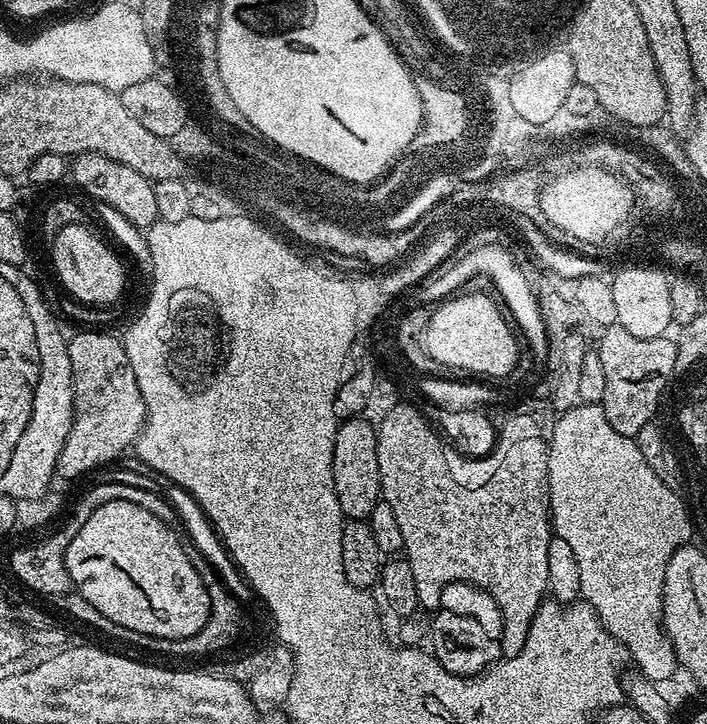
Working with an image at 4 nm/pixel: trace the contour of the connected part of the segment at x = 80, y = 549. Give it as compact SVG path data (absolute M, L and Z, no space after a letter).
M112 501L98 507L98 510L95 510L94 514L91 514L90 518L83 523L82 530L75 535L70 542L70 546L66 546L64 561L66 562L66 570L72 579L73 589L77 593L80 591L78 593L79 599L90 602L90 606L94 606L94 610L98 610L98 614L106 614L106 618L110 618L110 622L114 622L118 626L126 626L126 630L134 630L143 636L157 636L158 638L178 640L190 638L191 635L198 634L206 625L208 615L211 612L211 600L207 596L207 586L203 584L197 570L194 570L194 567L190 564L190 558L182 550L182 546L179 544L179 535L173 533L154 514L135 505L134 502Z

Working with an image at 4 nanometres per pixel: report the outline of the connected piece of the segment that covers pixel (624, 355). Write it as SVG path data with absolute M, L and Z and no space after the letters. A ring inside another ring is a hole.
M616 323L601 334L598 351L602 358L602 371L606 374L606 394L602 401L604 413L610 426L614 426L618 434L627 436L642 428L641 424L648 420L656 405L656 396L659 396L676 375L678 347L667 335L638 338Z

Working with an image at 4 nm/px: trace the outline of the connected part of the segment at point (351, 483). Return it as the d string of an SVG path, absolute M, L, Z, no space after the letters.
M365 418L339 421L334 438L334 494L338 494L338 506L350 520L367 520L380 501L380 475L378 474L377 425Z

